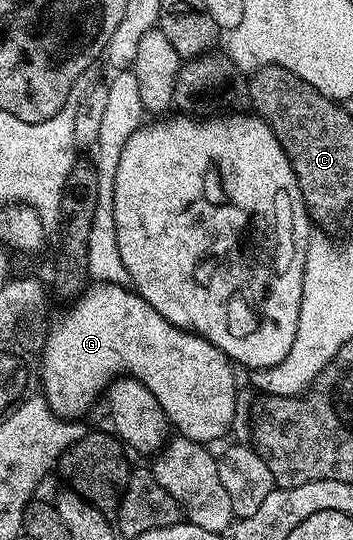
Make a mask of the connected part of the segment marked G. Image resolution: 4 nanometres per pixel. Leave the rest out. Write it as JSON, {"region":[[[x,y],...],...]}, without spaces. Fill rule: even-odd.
{"region":[[[89,283],[75,297],[74,303],[76,305],[72,310],[51,321],[44,338],[44,352],[40,356],[39,387],[53,413],[65,419],[80,418],[99,396],[101,399],[105,395],[112,380],[124,373],[143,382],[154,394],[154,398],[158,398],[158,406],[162,406],[169,425],[179,435],[212,446],[215,440],[222,439],[231,430],[236,420],[237,369],[226,353],[218,350],[218,346],[197,332],[187,332],[184,328],[174,326],[162,318],[162,314],[158,314],[150,302],[121,284]]]}

